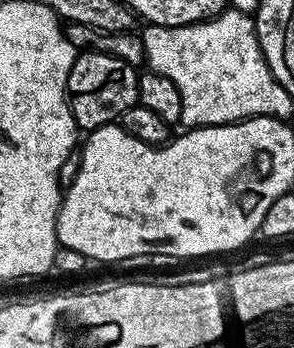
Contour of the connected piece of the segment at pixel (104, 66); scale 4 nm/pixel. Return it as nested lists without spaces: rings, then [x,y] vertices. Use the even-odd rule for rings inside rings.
[[[97,50],[78,53],[75,64],[67,76],[65,96],[69,99],[69,110],[82,131],[98,130],[101,126],[116,123],[127,112],[127,108],[138,105],[137,79],[138,71],[131,64],[119,60],[110,54],[100,54]]]

